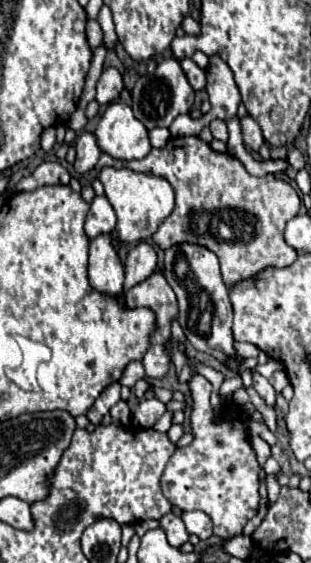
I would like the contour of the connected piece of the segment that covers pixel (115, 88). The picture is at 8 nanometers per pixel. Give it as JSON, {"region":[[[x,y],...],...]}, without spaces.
{"region":[[[105,68],[99,82],[97,82],[97,102],[99,104],[111,104],[119,98],[123,90],[123,76],[117,68]]]}

